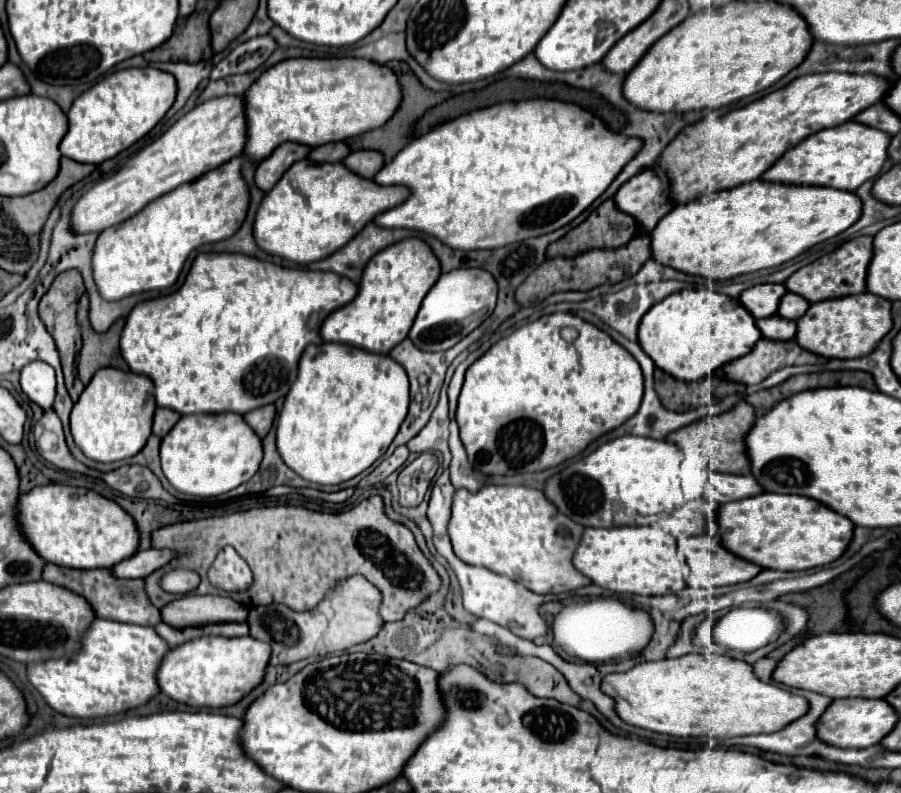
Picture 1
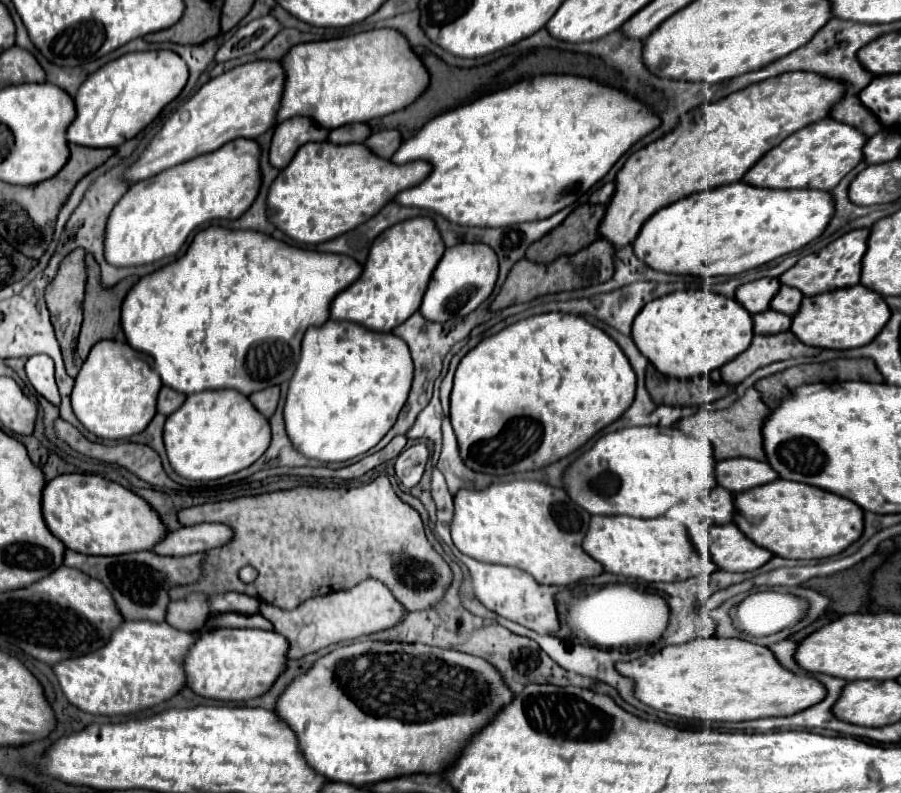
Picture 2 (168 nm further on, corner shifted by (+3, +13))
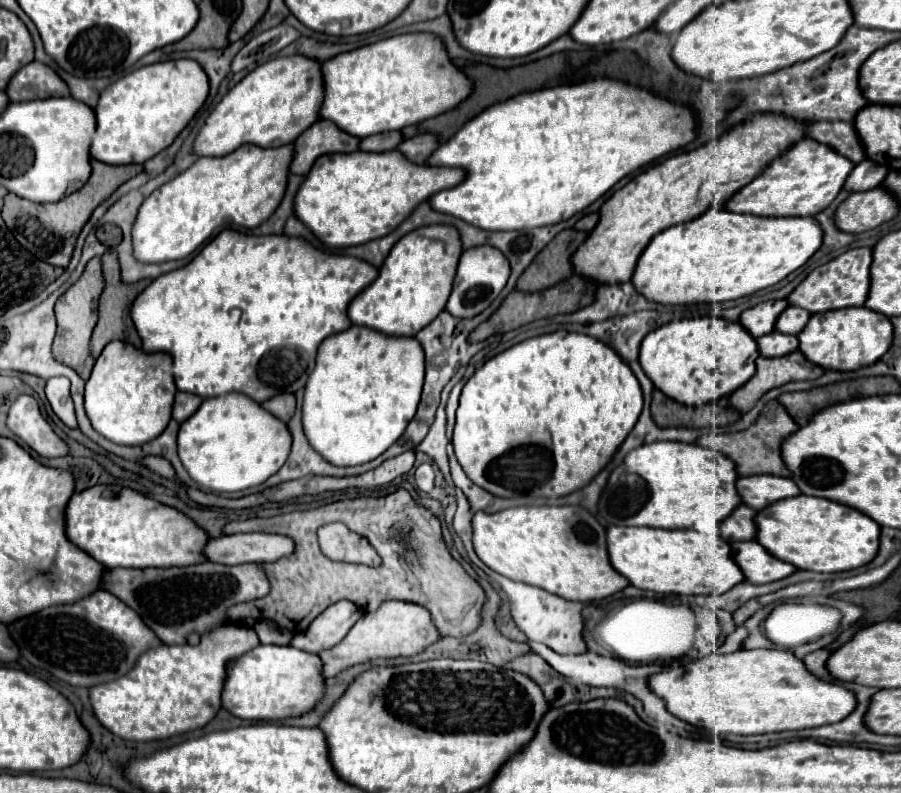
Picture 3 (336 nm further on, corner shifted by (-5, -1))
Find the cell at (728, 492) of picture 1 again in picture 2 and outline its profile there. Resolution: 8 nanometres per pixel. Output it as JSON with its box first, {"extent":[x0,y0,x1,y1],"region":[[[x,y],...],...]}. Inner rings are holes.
{"extent":[715,458,779,494],"region":[[[731,458],[715,464],[715,478],[719,486],[737,494],[767,484],[779,476],[775,474],[775,470],[771,470],[767,462],[759,462],[751,458]]]}

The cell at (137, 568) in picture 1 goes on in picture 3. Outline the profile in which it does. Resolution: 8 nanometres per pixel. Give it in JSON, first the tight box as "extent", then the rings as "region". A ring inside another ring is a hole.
{"extent":[205,532,295,566],"region":[[[263,532],[231,534],[209,540],[209,544],[205,546],[205,556],[211,562],[221,562],[229,566],[247,564],[247,562],[257,562],[257,564],[277,562],[293,552],[295,552],[295,542],[289,536],[263,534]]]}

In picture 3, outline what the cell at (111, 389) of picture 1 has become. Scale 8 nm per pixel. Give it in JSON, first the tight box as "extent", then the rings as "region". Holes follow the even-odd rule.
{"extent":[85,340,177,446],"region":[[[113,340],[105,346],[101,356],[95,362],[91,378],[85,386],[85,412],[93,424],[93,428],[109,438],[115,444],[135,446],[145,444],[157,438],[171,420],[173,398],[177,394],[177,386],[173,380],[173,358],[167,352],[143,352],[129,342]]]}

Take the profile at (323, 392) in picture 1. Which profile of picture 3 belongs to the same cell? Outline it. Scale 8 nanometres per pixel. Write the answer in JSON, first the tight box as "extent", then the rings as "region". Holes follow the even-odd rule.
{"extent":[303,326,425,466],"region":[[[351,326],[323,340],[303,398],[303,430],[309,444],[335,466],[357,466],[375,460],[407,428],[415,416],[425,374],[425,352],[417,338],[387,336],[367,326]]]}

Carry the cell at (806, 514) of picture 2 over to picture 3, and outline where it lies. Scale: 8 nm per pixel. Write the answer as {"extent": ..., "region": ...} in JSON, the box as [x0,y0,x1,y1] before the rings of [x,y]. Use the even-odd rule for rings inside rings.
{"extent":[757,496,881,572],"region":[[[795,496],[757,512],[757,542],[799,570],[843,572],[869,564],[879,550],[881,526],[855,508],[815,496]]]}

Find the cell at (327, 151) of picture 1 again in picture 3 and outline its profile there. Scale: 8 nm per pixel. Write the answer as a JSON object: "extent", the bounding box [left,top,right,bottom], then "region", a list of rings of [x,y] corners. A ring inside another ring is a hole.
{"extent":[361,132,403,152],"region":[[[383,132],[383,134],[363,138],[361,150],[365,150],[365,152],[387,152],[387,150],[395,150],[401,142],[403,142],[401,132]]]}

